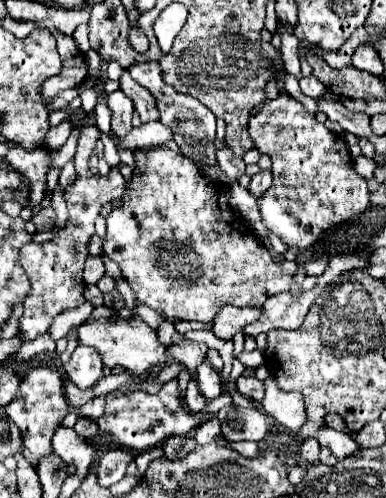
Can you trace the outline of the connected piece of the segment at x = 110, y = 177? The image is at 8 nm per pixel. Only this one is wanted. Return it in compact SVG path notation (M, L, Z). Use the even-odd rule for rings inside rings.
M93 124L83 126L73 158L77 178L71 186L65 188L65 194L63 194L67 210L69 210L69 222L65 224L65 228L57 234L57 238L53 238L53 244L31 242L31 244L25 244L25 248L21 248L21 252L19 252L19 260L21 260L25 274L29 276L29 282L31 282L31 292L25 300L25 312L21 316L21 326L19 326L23 340L35 340L37 336L45 334L49 330L53 318L59 312L77 308L85 302L81 274L83 274L83 264L89 256L87 242L95 234L93 222L99 216L103 204L111 202L113 198L121 198L125 192L125 180L121 178L117 166L111 168L111 172L105 176L99 174L94 176L89 172L89 158L99 139L100 130L98 128L95 128Z

